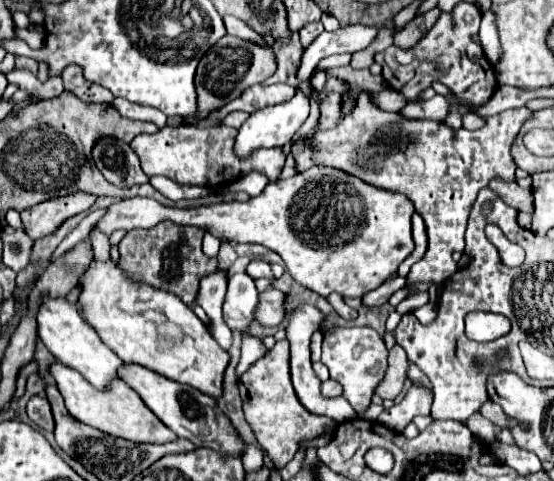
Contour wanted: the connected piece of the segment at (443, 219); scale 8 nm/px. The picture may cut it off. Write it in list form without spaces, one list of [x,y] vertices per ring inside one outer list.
[[[361,95],[353,111],[343,115],[337,127],[315,135],[317,147],[321,147],[319,153],[313,153],[307,141],[293,143],[291,151],[297,161],[297,171],[305,171],[313,165],[335,165],[377,187],[403,191],[413,201],[427,225],[429,237],[425,257],[415,263],[407,275],[405,287],[409,289],[409,295],[413,295],[413,285],[429,281],[443,283],[459,269],[451,259],[451,253],[463,251],[463,235],[471,203],[481,187],[489,185],[491,177],[501,177],[505,181],[513,179],[517,165],[511,147],[531,115],[533,111],[527,107],[507,109],[487,117],[485,127],[479,131],[453,131],[439,121],[411,121],[399,113],[385,113],[375,107],[367,95]]]

